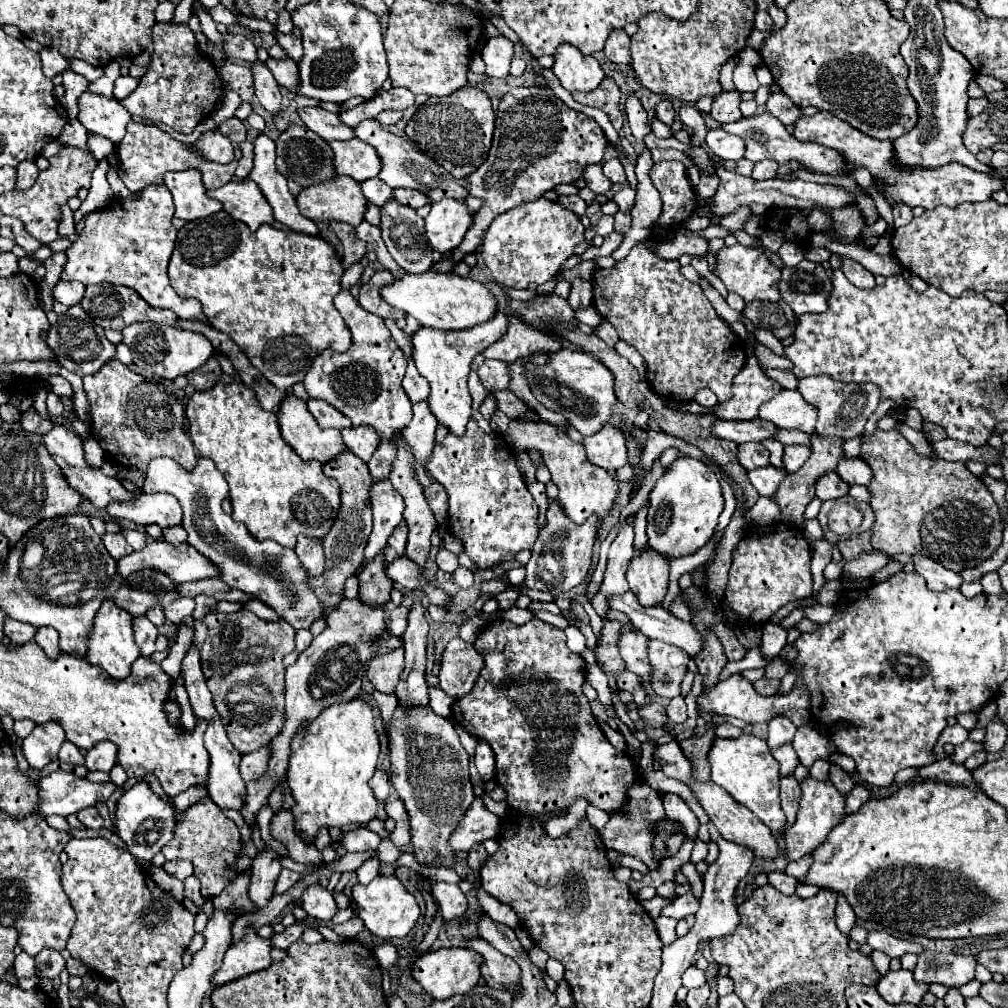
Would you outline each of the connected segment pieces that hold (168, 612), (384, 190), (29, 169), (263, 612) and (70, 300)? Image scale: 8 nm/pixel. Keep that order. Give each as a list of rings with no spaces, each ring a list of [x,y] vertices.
[[[181,598],[181,600],[175,600],[173,604],[169,604],[169,606],[165,606],[165,616],[167,616],[167,620],[171,620],[173,624],[181,624],[187,616],[191,616],[193,614],[193,610],[195,610],[195,602],[193,602],[193,598]]]
[[[369,178],[367,182],[361,182],[361,190],[363,190],[365,198],[367,198],[371,204],[383,208],[383,206],[391,200],[391,190],[393,190],[393,188],[387,188],[387,186],[383,184],[383,180],[379,180],[379,178]]]
[[[23,162],[23,164],[19,164],[15,188],[17,190],[27,190],[31,184],[35,184],[37,176],[39,176],[39,170],[37,170],[35,162]]]
[[[249,600],[245,602],[245,608],[251,610],[253,614],[257,614],[263,620],[271,620],[271,622],[279,622],[279,616],[275,616],[275,612],[271,612],[271,608],[267,608],[261,600]]]
[[[59,280],[57,286],[53,288],[53,298],[65,306],[75,306],[81,302],[85,292],[85,286],[79,282],[63,282]]]

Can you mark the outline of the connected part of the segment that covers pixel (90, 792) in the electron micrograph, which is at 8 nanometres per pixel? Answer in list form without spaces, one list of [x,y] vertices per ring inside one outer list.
[[[53,772],[39,780],[39,814],[41,816],[69,816],[77,814],[87,806],[105,804],[111,794],[119,790],[113,782],[89,782],[87,778],[77,778],[73,772]]]

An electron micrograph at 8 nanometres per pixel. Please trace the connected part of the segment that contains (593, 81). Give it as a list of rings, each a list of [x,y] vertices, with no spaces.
[[[561,44],[553,58],[555,64],[551,70],[561,86],[569,92],[589,92],[597,88],[599,82],[605,78],[599,62],[593,56],[583,56],[579,48],[571,48],[571,44]]]

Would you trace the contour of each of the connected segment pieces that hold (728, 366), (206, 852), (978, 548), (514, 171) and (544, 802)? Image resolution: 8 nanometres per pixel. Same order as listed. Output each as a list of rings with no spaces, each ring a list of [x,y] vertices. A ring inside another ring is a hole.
[[[643,242],[631,248],[629,256],[617,262],[615,268],[597,268],[593,274],[593,302],[597,312],[613,324],[619,338],[637,348],[647,362],[649,386],[671,402],[689,402],[695,392],[709,388],[719,396],[719,402],[729,400],[733,378],[743,368],[747,354],[743,340],[729,328],[729,324],[717,316],[711,302],[705,298],[699,284],[683,278],[677,260],[663,260],[655,256]]]
[[[201,798],[187,812],[183,822],[177,822],[175,836],[161,850],[167,860],[189,860],[195,866],[195,876],[201,882],[201,892],[205,898],[219,896],[227,884],[237,878],[235,860],[239,860],[241,852],[241,832],[233,820],[229,820],[211,798]]]
[[[895,430],[879,432],[871,438],[863,438],[861,458],[871,466],[873,480],[869,482],[869,490],[873,494],[871,508],[875,514],[875,524],[871,526],[873,538],[871,544],[875,550],[885,554],[923,554],[927,558],[939,560],[945,568],[953,572],[961,572],[965,568],[979,566],[987,558],[995,554],[1003,540],[1003,524],[999,516],[999,506],[995,504],[985,482],[969,472],[965,462],[947,462],[939,460],[931,452],[931,456],[921,456],[915,448]]]
[[[531,86],[509,90],[497,108],[495,134],[487,160],[469,176],[469,194],[483,200],[481,208],[473,212],[473,224],[467,230],[459,248],[445,254],[431,266],[431,272],[453,272],[455,264],[467,254],[473,254],[483,242],[489,224],[501,212],[515,206],[539,200],[547,190],[559,184],[577,182],[585,168],[601,164],[609,142],[601,126],[583,112],[565,106],[551,90]]]
[[[539,618],[517,626],[507,620],[495,620],[475,640],[475,650],[483,656],[483,670],[473,690],[453,704],[453,718],[477,740],[487,742],[495,752],[495,780],[507,792],[505,802],[525,816],[547,816],[567,810],[575,800],[585,798],[591,806],[605,812],[621,812],[627,804],[627,788],[639,780],[635,760],[611,746],[599,728],[589,700],[581,686],[585,682],[585,660],[567,648],[565,630]]]

